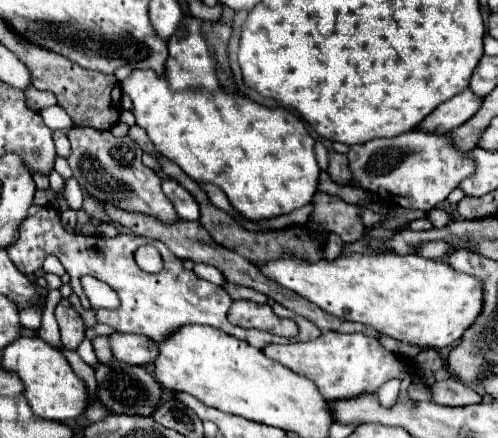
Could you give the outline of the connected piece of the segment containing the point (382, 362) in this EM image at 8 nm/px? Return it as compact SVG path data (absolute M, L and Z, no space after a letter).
M326 331L314 341L306 343L286 343L286 345L268 345L262 349L264 355L270 359L282 363L284 367L292 369L298 375L304 375L312 379L318 387L318 391L324 395L328 401L338 401L338 399L350 399L358 397L362 393L372 393L380 389L386 381L398 377L404 379L406 373L414 373L414 369L408 365L402 365L396 361L394 353L386 351L374 337L366 337L362 333L334 333Z

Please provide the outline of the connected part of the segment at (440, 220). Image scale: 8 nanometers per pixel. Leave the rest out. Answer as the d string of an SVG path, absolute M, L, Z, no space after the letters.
M440 207L430 209L430 211L426 213L426 217L432 221L434 227L444 227L444 225L448 225L448 221L450 221L450 215L448 215L444 209L440 209Z

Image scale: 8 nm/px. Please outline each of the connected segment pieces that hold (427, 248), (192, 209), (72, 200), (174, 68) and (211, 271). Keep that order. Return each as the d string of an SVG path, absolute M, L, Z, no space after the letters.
M428 241L428 243L422 243L420 249L418 249L418 255L420 257L426 257L426 259L440 259L444 255L448 255L452 251L452 247L444 241Z
M164 177L162 179L162 191L164 195L172 201L176 213L180 219L186 219L186 221L194 221L200 217L200 211L198 211L198 203L194 201L194 197L180 187L180 183Z
M70 178L67 181L64 195L68 208L78 210L82 207L83 192L75 178Z
M222 7L220 21L212 23L188 15L168 41L170 55L166 59L164 73L158 75L150 69L136 69L120 83L120 87L134 103L136 125L146 129L160 155L180 165L180 169L194 181L220 187L244 217L258 221L290 213L310 203L318 185L320 167L314 157L314 139L294 113L284 107L268 109L254 99L242 99L234 93L228 95L228 91L220 87L216 71L222 69L228 71L228 75L232 73L228 63L228 41L232 35L234 15L236 11L228 7Z
M198 263L195 264L193 271L198 277L202 277L202 279L206 279L206 281L210 281L210 283L216 283L216 285L224 285L224 283L226 283L226 281L224 281L224 275L220 275L220 271L216 271L212 265Z

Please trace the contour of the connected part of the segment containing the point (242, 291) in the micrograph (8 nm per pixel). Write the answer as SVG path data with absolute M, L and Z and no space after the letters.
M226 283L224 289L232 295L232 299L252 299L256 303L264 303L266 297L254 289L246 289L246 287L238 287L238 285L232 285L232 283Z

